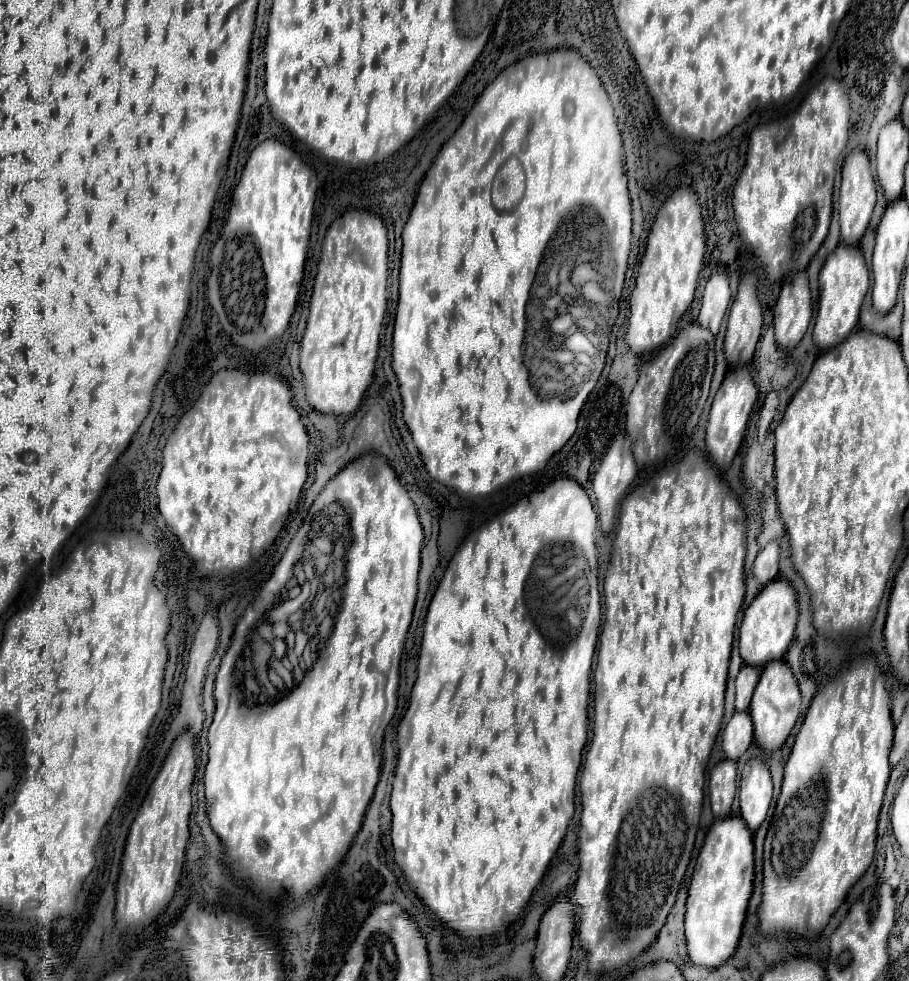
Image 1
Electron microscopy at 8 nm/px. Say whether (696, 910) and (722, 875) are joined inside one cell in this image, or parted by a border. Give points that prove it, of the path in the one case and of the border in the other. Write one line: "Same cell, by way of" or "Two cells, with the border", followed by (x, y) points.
Same cell, by way of (696, 908)

